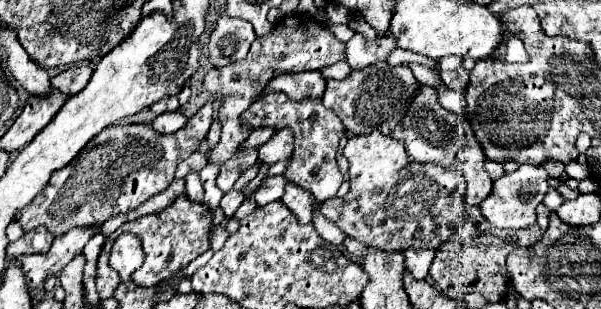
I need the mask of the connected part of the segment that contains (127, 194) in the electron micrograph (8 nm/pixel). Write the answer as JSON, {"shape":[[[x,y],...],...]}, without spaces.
{"shape":[[[210,100],[182,130],[170,136],[152,132],[150,124],[106,128],[84,152],[80,152],[80,156],[76,156],[76,160],[72,160],[72,164],[52,174],[48,186],[36,196],[36,200],[16,212],[16,222],[24,232],[34,230],[36,226],[46,226],[54,236],[60,236],[76,226],[104,224],[116,214],[126,214],[170,186],[176,166],[196,152],[200,142],[206,138],[212,114],[214,102]]]}

